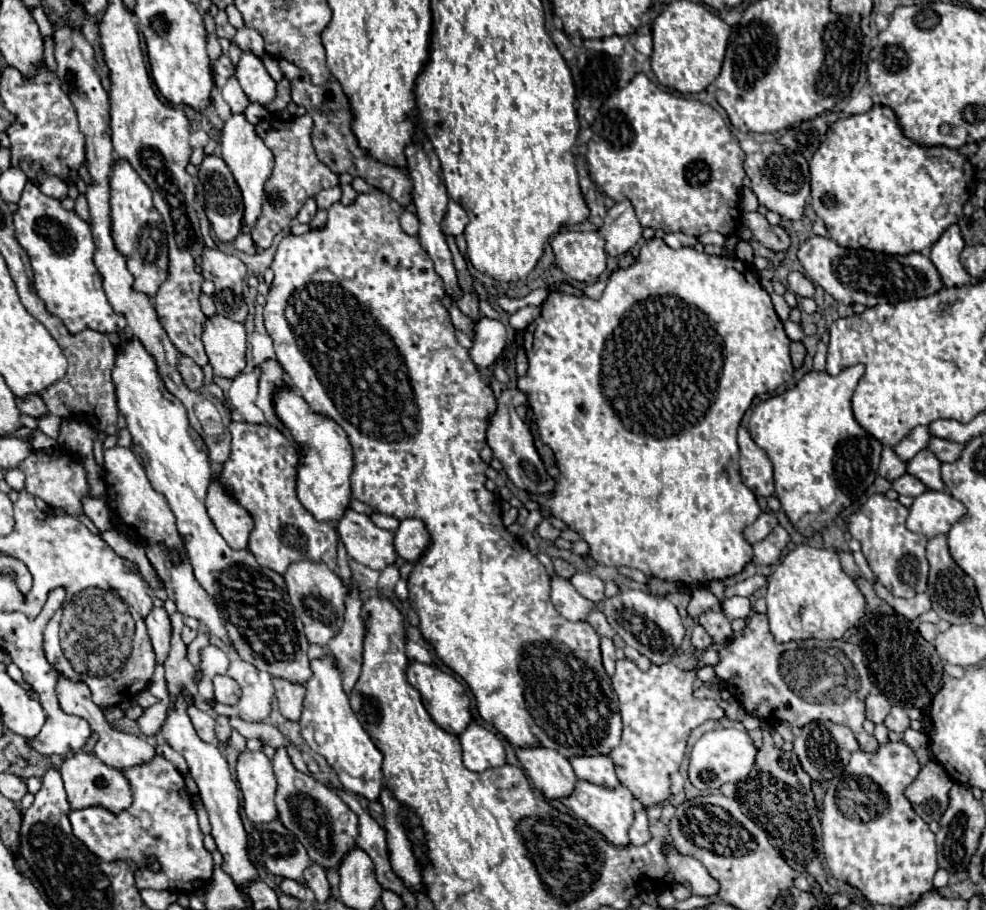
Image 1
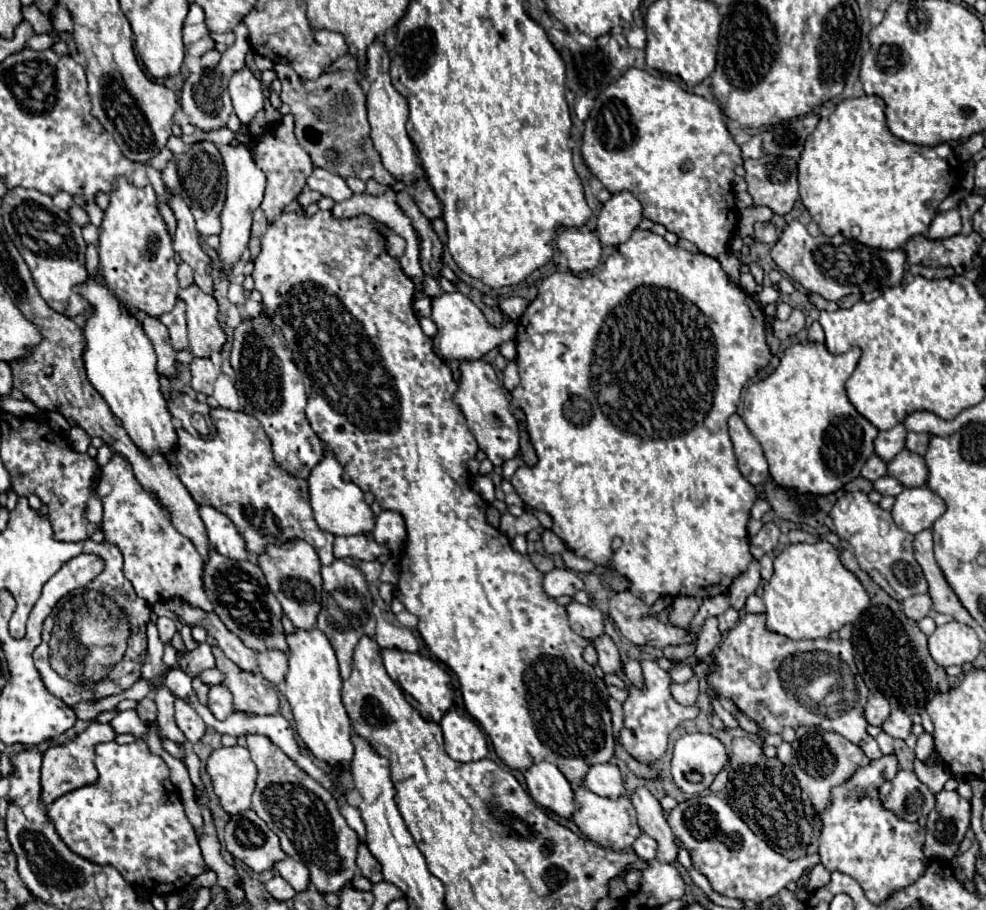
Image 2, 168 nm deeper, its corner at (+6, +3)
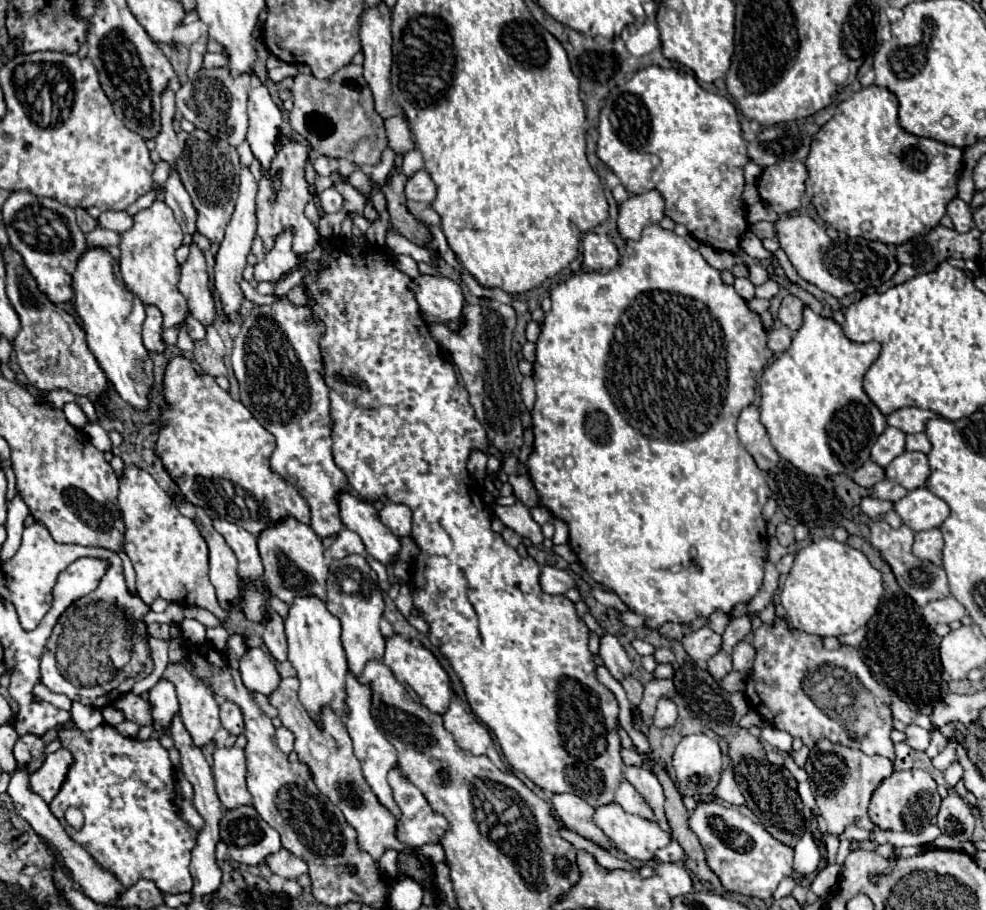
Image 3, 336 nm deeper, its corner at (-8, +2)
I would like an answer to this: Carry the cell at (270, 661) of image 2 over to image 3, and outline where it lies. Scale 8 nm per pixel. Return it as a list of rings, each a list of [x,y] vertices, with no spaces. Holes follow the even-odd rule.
[[[272,612],[272,620],[270,620],[270,624],[266,624],[262,638],[264,638],[266,648],[278,662],[288,660],[288,642],[286,642],[286,632],[284,632],[284,620],[276,612]]]

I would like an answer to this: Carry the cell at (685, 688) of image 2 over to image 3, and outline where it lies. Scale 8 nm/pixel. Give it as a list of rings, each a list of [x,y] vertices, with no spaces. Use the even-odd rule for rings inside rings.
[[[652,678],[650,682],[646,682],[646,686],[644,686],[644,698],[642,698],[642,704],[638,706],[644,726],[650,726],[650,720],[652,720],[652,714],[654,714],[654,708],[656,708],[656,702],[662,696],[674,696],[674,694],[678,694],[678,692],[676,692],[676,686],[674,686],[672,680]]]

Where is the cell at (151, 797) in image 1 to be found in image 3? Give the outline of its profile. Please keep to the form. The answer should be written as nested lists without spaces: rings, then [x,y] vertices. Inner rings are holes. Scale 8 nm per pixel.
[[[100,724],[94,730],[68,730],[60,728],[60,742],[74,754],[74,764],[66,776],[66,784],[60,788],[58,796],[50,802],[50,810],[64,826],[66,834],[78,842],[86,852],[98,862],[100,868],[112,872],[124,886],[132,886],[138,880],[152,880],[162,894],[180,894],[190,892],[192,874],[190,860],[192,850],[196,846],[198,832],[190,828],[190,824],[178,814],[174,804],[176,798],[176,780],[174,766],[168,758],[168,750],[160,746],[156,738],[140,742],[136,738],[126,738],[118,734],[110,724]],[[68,806],[76,806],[84,812],[84,828],[76,832],[64,820],[64,812]]]

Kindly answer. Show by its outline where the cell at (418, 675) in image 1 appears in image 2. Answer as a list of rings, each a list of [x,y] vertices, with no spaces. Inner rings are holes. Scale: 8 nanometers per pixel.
[[[382,649],[380,655],[382,655],[384,667],[386,667],[390,679],[406,693],[410,705],[414,709],[418,709],[424,719],[438,723],[442,719],[444,711],[448,711],[452,707],[452,699],[454,699],[450,675],[436,661],[422,657],[418,653],[408,653],[408,651],[400,651],[400,649]]]

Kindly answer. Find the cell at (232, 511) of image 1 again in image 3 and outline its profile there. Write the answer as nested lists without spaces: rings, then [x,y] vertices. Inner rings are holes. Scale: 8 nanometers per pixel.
[[[214,520],[214,528],[224,536],[228,546],[236,554],[240,576],[242,578],[254,578],[254,576],[260,578],[264,574],[264,568],[262,568],[262,560],[258,554],[256,538],[250,536],[250,532],[246,532],[242,526],[228,522],[228,520]]]

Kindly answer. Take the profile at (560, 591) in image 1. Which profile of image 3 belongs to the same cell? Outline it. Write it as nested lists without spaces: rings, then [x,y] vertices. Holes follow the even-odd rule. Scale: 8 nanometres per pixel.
[[[604,632],[600,636],[600,658],[604,660],[604,666],[610,670],[610,674],[620,682],[632,672],[632,662],[618,642],[618,638],[610,632]]]

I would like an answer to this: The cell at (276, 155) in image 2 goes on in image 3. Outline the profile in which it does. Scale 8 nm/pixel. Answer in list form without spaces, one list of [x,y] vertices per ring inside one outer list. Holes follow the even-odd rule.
[[[288,142],[286,146],[280,148],[280,152],[276,154],[276,158],[272,160],[272,172],[264,174],[264,178],[260,180],[260,188],[258,188],[258,236],[264,242],[264,252],[270,252],[274,248],[274,242],[278,238],[280,232],[284,232],[284,228],[292,228],[297,232],[299,247],[295,247],[295,254],[305,254],[320,240],[318,230],[314,228],[314,224],[304,216],[304,208],[310,202],[312,194],[310,194],[310,184],[306,182],[306,160],[314,160],[312,158],[312,150],[306,142]],[[280,176],[280,188],[276,192],[272,192],[272,178]],[[270,194],[276,194],[276,200],[270,202]]]

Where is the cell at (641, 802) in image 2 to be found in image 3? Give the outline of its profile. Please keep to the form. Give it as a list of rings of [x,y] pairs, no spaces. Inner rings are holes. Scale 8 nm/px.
[[[628,766],[624,770],[624,778],[638,790],[638,794],[652,808],[658,826],[664,832],[670,832],[670,824],[668,824],[668,818],[666,818],[666,812],[664,812],[664,792],[662,792],[658,778],[650,772],[646,772],[644,768],[636,768],[636,766]]]

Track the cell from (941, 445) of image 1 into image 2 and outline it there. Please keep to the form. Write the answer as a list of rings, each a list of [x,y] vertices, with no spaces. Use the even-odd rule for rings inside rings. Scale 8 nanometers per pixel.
[[[910,431],[906,435],[906,449],[912,451],[912,453],[918,453],[918,455],[924,455],[926,447],[928,447],[928,441],[930,441],[928,433],[912,433]]]

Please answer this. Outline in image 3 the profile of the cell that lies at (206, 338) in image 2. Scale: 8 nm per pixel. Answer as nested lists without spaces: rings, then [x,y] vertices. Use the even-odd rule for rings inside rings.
[[[192,244],[190,258],[180,268],[182,268],[182,276],[180,276],[178,290],[188,300],[190,314],[206,328],[212,326],[216,320],[216,304],[208,286],[208,270],[206,270],[204,252],[196,244]]]

